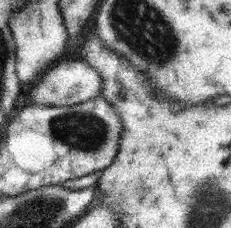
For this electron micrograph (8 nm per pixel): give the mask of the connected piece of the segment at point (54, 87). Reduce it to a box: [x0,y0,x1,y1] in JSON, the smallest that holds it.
[28,60,101,105]

